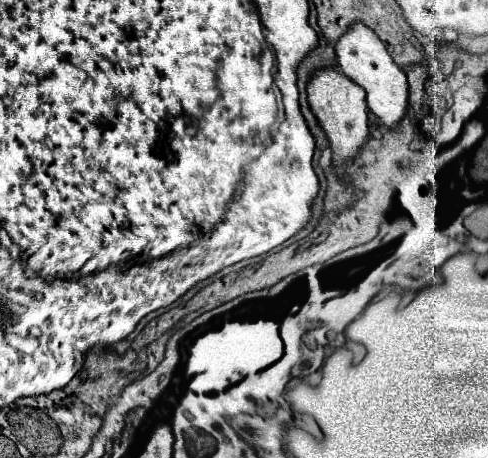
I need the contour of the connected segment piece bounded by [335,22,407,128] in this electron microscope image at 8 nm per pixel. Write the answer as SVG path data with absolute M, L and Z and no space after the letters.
M363 22L351 24L351 30L347 30L337 42L335 42L339 66L343 74L347 74L355 84L359 84L365 90L365 102L369 110L385 122L385 126L393 128L407 110L407 76L405 72L391 60L391 54L387 52L385 44L367 28Z

